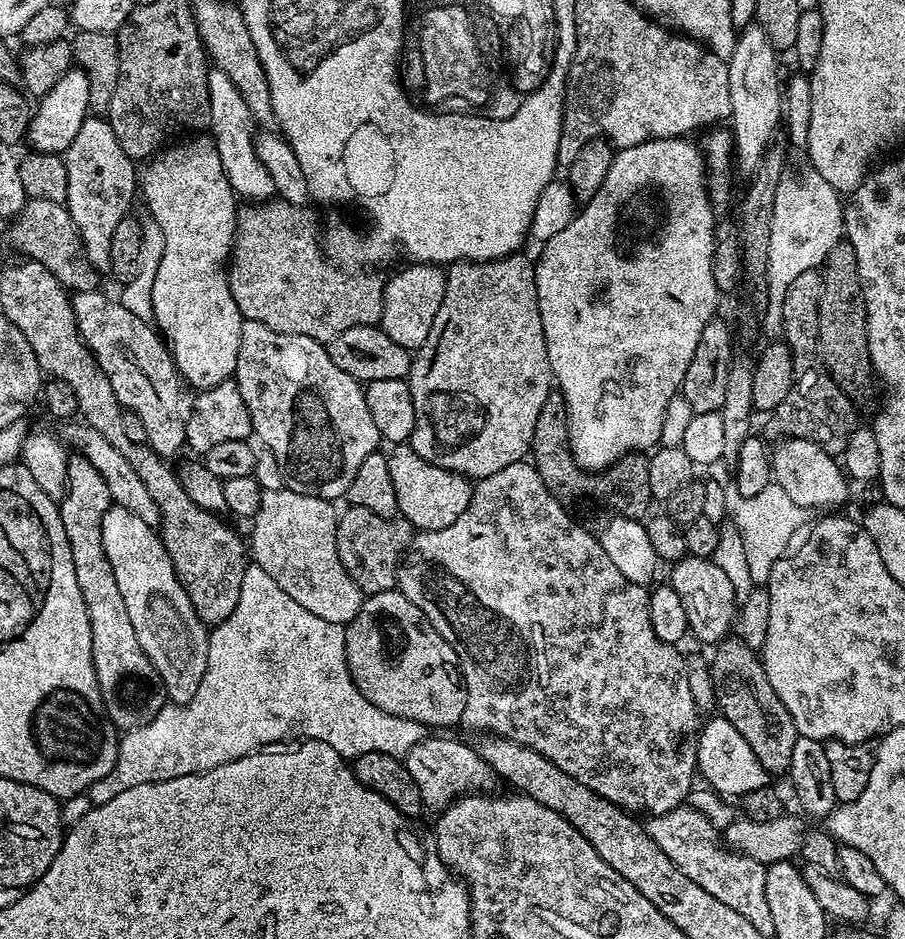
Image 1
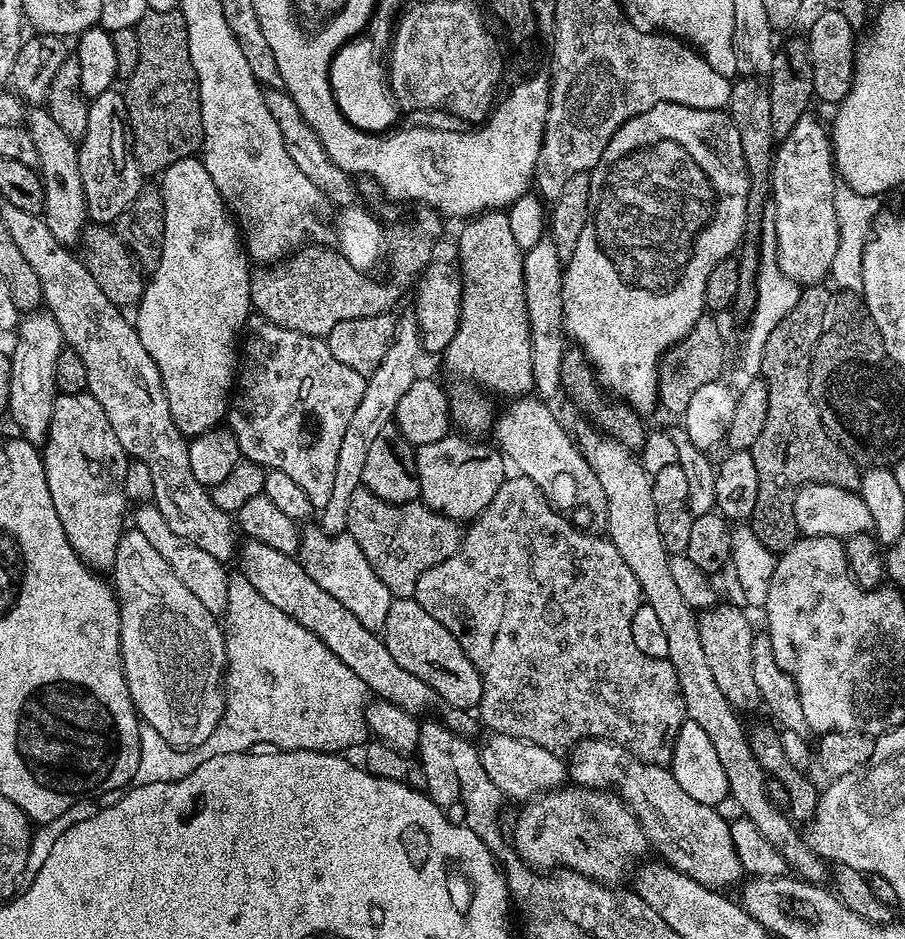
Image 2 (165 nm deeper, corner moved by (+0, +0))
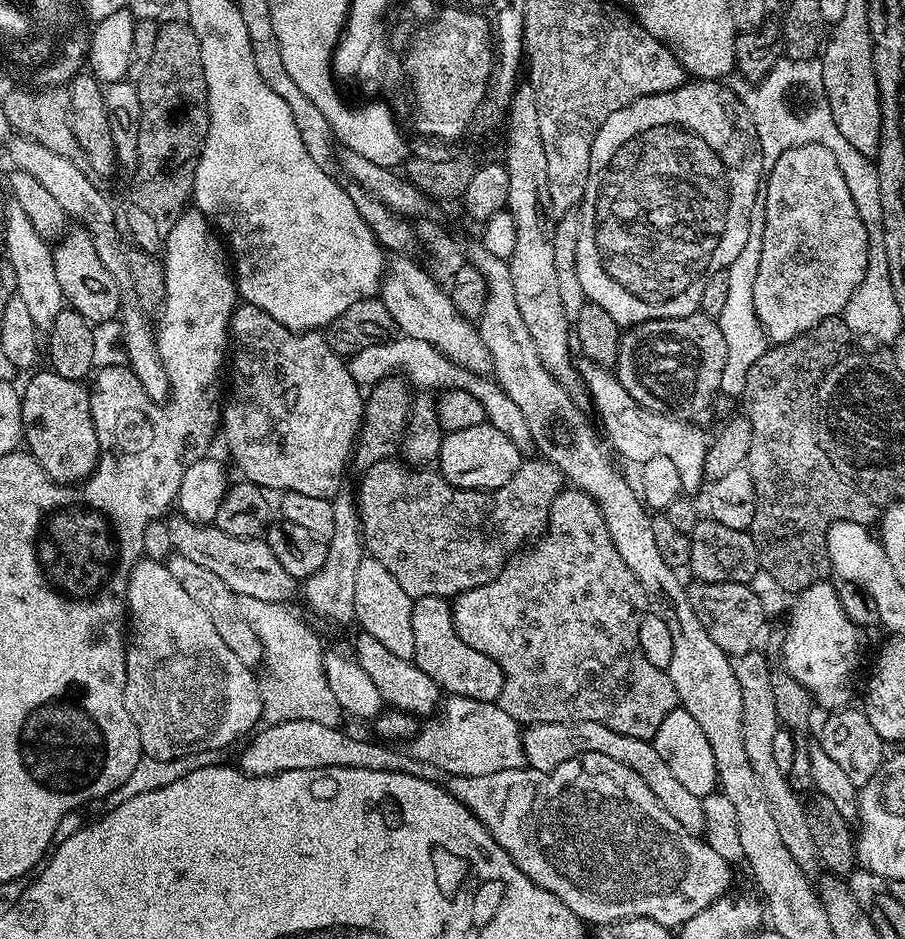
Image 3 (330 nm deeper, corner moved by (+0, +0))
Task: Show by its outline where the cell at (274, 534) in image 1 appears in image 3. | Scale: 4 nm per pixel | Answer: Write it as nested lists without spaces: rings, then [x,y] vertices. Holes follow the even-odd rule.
[[[365,558],[360,561],[358,575],[354,581],[354,610],[356,611],[354,620],[363,631],[368,632],[386,650],[398,654],[398,658],[411,660],[414,657],[414,626],[412,625],[412,597],[394,582],[394,574],[382,566],[382,562]]]

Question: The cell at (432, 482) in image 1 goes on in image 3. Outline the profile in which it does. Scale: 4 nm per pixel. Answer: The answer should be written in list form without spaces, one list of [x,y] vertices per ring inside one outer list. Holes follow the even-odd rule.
[[[485,422],[445,435],[440,447],[438,471],[446,482],[450,482],[450,486],[489,492],[498,486],[506,486],[506,482],[510,482],[510,478],[514,478],[514,474],[520,469],[521,463],[521,449],[514,442],[510,442],[510,438],[502,434],[502,430]]]

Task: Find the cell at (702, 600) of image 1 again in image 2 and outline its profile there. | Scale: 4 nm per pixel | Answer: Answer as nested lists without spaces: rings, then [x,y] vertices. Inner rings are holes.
[[[717,603],[701,611],[698,616],[698,634],[702,637],[702,646],[708,659],[710,670],[726,694],[726,702],[735,708],[737,713],[745,714],[752,707],[761,703],[757,683],[753,675],[753,651],[751,649],[754,629],[748,621],[749,613],[743,607],[735,608],[732,604]]]

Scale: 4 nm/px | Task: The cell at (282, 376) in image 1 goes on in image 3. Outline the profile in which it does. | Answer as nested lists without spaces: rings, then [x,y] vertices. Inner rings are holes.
[[[241,303],[232,314],[230,325],[230,372],[232,368],[232,389],[227,389],[226,403],[222,408],[222,440],[228,443],[228,452],[232,455],[234,463],[240,467],[240,472],[249,484],[256,484],[259,488],[271,490],[276,494],[297,492],[298,494],[310,494],[310,498],[326,498],[332,500],[345,487],[344,467],[350,464],[354,445],[360,433],[360,426],[364,419],[365,397],[362,395],[361,385],[354,382],[354,378],[348,373],[345,361],[337,352],[328,345],[327,335],[323,331],[291,332],[282,322],[270,318],[261,308],[255,308],[253,304]]]

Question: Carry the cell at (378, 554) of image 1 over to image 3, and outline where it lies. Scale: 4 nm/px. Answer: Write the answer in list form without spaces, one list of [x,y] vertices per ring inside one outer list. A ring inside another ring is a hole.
[[[389,458],[374,463],[361,475],[364,477],[360,480],[360,492],[358,491],[360,530],[367,555],[373,560],[382,562],[382,566],[386,566],[386,570],[390,570],[390,574],[394,574],[394,582],[398,582],[398,586],[402,586],[402,590],[406,590],[406,594],[412,597],[413,601],[421,600],[427,596],[455,598],[461,592],[469,592],[478,586],[489,584],[513,556],[517,555],[529,541],[539,537],[547,529],[548,515],[552,509],[554,498],[565,487],[566,481],[564,477],[560,475],[560,471],[553,464],[549,464],[543,458],[535,459],[525,459],[521,463],[520,469],[514,474],[514,478],[510,478],[510,482],[506,482],[506,486],[498,486],[489,492],[483,492],[477,488],[455,488],[454,486],[450,486],[450,482],[444,480],[439,471],[425,470],[420,466],[409,466],[396,458]]]

